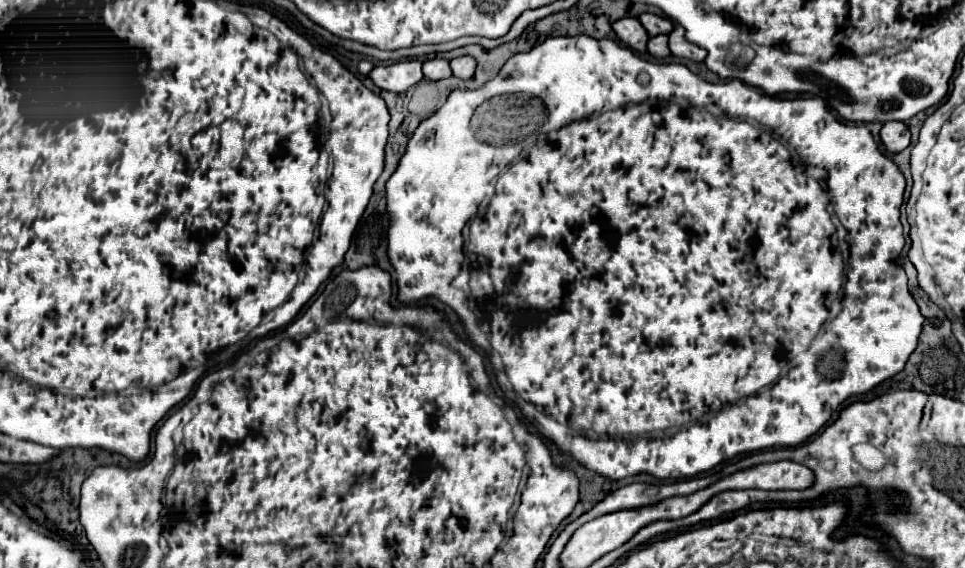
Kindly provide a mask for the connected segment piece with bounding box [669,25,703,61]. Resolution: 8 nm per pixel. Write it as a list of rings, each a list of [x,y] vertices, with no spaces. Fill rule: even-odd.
[[[675,25],[673,31],[669,33],[669,49],[675,57],[681,59],[693,59],[693,61],[703,61],[703,57],[693,57],[693,43],[685,41],[685,29],[681,25]]]

